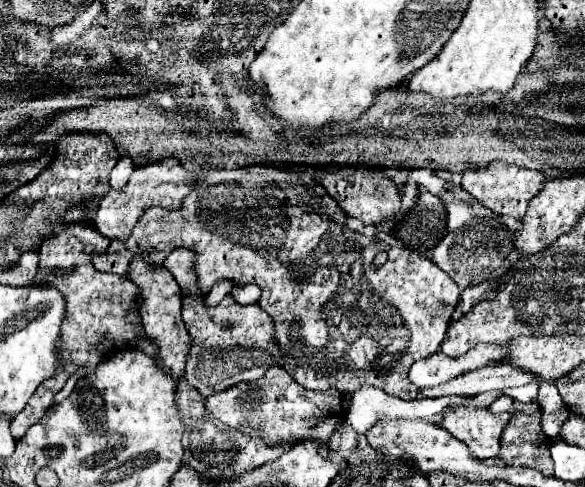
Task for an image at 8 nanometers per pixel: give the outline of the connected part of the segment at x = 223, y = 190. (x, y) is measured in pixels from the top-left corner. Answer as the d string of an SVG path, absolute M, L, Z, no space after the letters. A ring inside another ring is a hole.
M205 182L197 190L189 192L179 210L149 208L133 228L129 240L111 240L105 254L93 254L93 264L101 272L127 276L133 256L139 254L151 266L161 268L163 260L177 248L185 248L197 254L193 272L197 276L201 298L209 294L211 286L217 280L229 280L235 286L257 284L261 288L259 306L273 318L273 340L277 342L277 346L281 346L283 352L279 366L285 368L307 390L325 390L325 374L331 374L329 370L343 366L345 360L351 360L351 352L357 350L367 356L375 354L371 358L375 360L371 364L373 370L377 368L381 372L389 372L395 366L401 366L403 372L407 372L415 360L431 356L439 350L447 332L449 316L455 308L455 300L461 294L453 278L449 278L449 274L437 268L437 264L433 264L429 258L399 246L357 240L357 236L349 236L347 230L337 222L325 220L315 212L309 214L301 210L301 206L291 206L289 202L285 202L281 188L273 184L239 186L235 182ZM379 250L385 250L389 258L383 266L375 268L373 258Z

